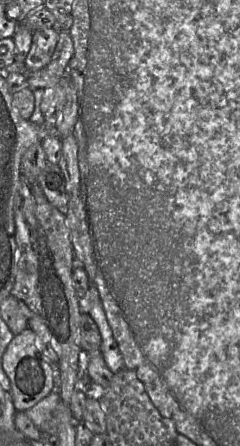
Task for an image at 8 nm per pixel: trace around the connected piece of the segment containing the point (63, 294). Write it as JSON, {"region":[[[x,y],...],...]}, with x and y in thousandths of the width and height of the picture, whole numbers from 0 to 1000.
{"region":[[[163,410],[125,413],[146,460],[146,504],[125,511],[133,554],[158,578],[167,709],[246,778],[246,812],[233,821],[233,863],[254,897],[292,908],[321,852],[346,823],[346,787],[325,774],[325,733],[342,706],[304,623],[308,563],[267,473],[221,464],[192,446]]]}

